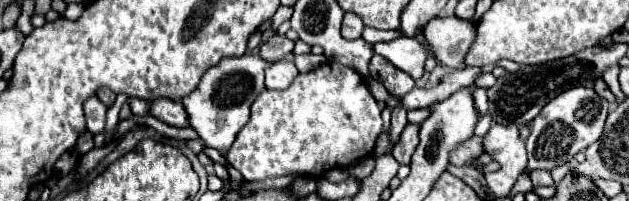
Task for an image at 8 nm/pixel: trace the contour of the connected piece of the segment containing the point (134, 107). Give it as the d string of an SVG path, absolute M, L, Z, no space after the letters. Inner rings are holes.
M129 98L129 105L134 115L144 116L149 114L149 103L139 98Z

